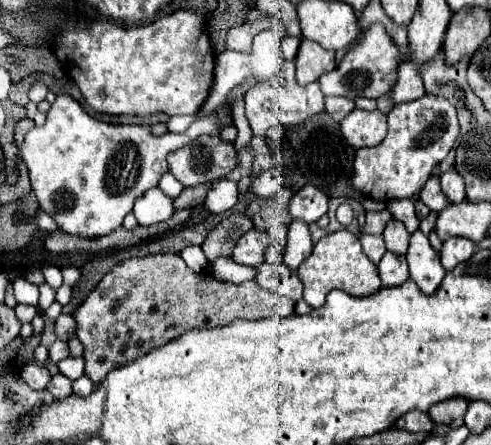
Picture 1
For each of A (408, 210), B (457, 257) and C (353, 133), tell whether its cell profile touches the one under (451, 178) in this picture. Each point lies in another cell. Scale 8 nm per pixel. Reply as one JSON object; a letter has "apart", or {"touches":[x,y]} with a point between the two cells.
{"A":"apart","B":"apart","C":"apart"}

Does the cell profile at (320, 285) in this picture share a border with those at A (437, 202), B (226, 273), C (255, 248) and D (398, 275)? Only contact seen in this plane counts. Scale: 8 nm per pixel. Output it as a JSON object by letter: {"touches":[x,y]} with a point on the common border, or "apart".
{"A":"apart","B":"apart","C":"apart","D":{"touches":[378,275]}}

